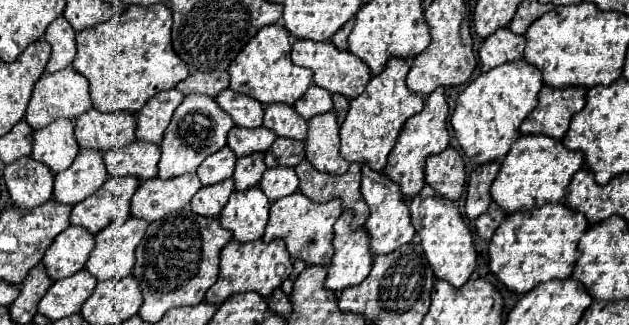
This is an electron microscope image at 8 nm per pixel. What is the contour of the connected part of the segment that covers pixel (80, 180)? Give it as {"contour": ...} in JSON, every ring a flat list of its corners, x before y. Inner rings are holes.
{"contour":[[82,151,76,155,70,169,54,179,54,201,64,205,78,205,94,191,98,191,108,177,104,165,104,151]]}

